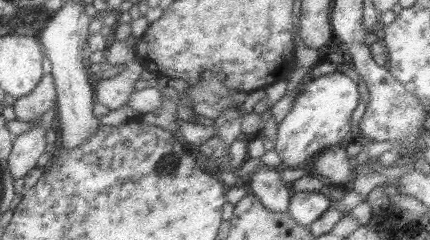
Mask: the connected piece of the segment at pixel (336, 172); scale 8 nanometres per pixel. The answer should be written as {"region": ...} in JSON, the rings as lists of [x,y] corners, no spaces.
{"region":[[[333,145],[321,151],[314,159],[316,173],[328,177],[335,186],[349,187],[356,173],[342,145]]]}

